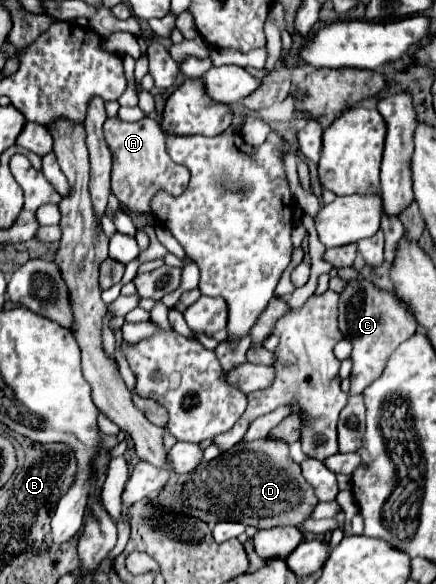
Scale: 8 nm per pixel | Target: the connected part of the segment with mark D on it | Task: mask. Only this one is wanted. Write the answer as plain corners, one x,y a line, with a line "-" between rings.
261,438
253,442
239,442
231,450
223,452
211,462
201,462
195,472
179,474
171,482
171,492
153,500
153,506
171,508
173,512
183,512
187,516
201,518
209,526
221,520
235,520
255,528
273,528
273,526
301,526
319,504
313,486
303,478
299,464
289,456
289,444
275,438

